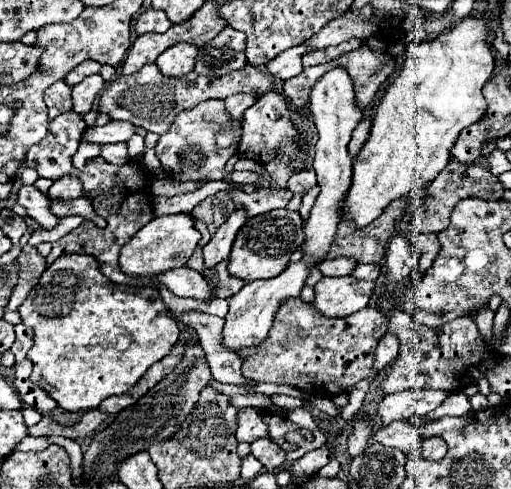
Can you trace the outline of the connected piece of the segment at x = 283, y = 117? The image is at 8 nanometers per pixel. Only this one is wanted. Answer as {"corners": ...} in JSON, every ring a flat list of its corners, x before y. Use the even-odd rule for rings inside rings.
{"corners":[[267,91,243,115,243,135,241,135,241,143,239,143,239,153,245,159,257,161,257,163,267,163,267,159,277,153,277,149,283,141,295,139,295,137,297,137,297,129,287,111,285,97,277,91]]}

